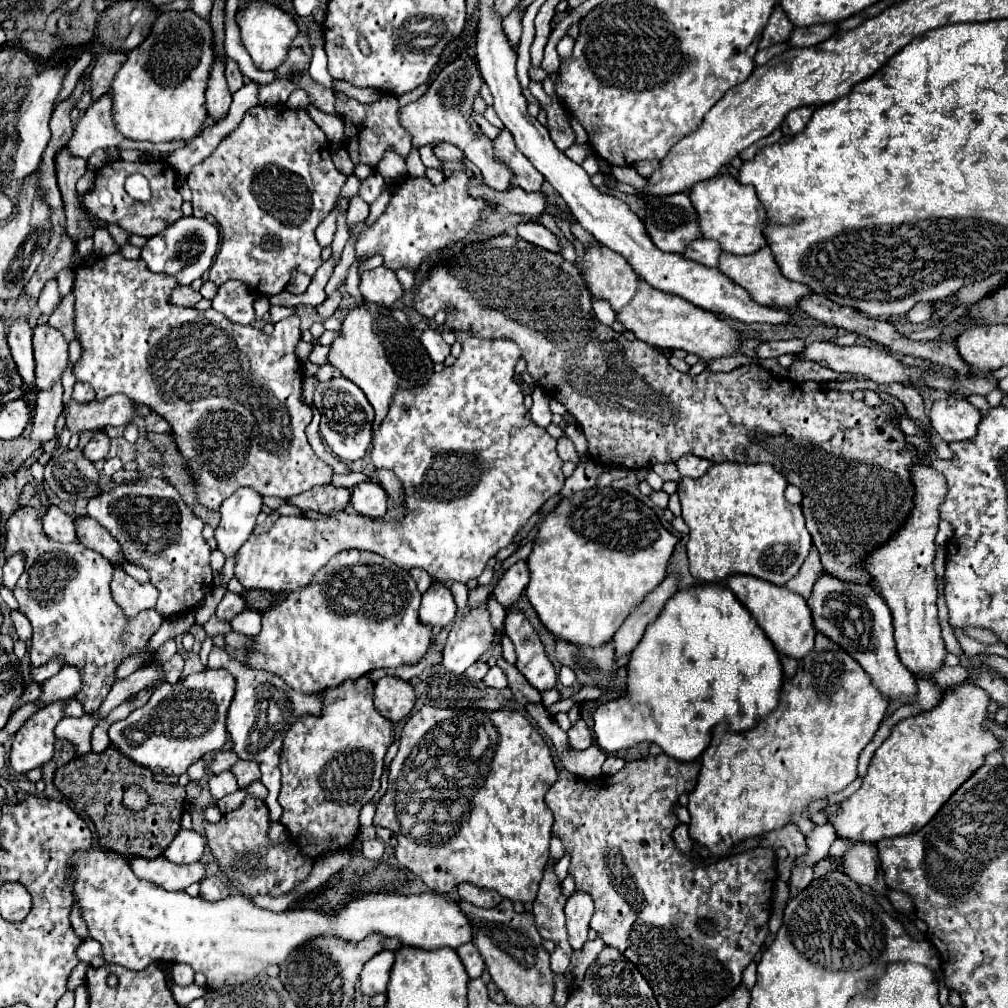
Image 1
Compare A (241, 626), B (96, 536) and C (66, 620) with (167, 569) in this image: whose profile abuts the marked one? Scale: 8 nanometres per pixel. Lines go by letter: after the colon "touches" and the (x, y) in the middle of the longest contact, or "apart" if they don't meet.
A: apart
B: touches (107, 531)
C: touches (158, 613)

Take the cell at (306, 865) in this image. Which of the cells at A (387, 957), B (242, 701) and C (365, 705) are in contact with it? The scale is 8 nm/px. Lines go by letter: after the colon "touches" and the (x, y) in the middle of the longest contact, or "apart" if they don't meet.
A: apart
B: touches (267, 810)
C: touches (301, 849)

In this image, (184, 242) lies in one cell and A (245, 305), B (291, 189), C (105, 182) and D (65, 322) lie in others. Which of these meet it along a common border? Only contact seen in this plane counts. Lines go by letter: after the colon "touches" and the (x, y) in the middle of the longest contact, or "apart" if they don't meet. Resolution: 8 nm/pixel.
A: apart
B: touches (218, 246)
C: touches (166, 227)
D: apart

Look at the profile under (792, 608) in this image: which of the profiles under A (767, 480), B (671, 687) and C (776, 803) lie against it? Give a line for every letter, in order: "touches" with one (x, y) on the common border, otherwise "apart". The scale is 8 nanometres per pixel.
A: touches (755, 577)
B: touches (753, 617)
C: touches (812, 647)

